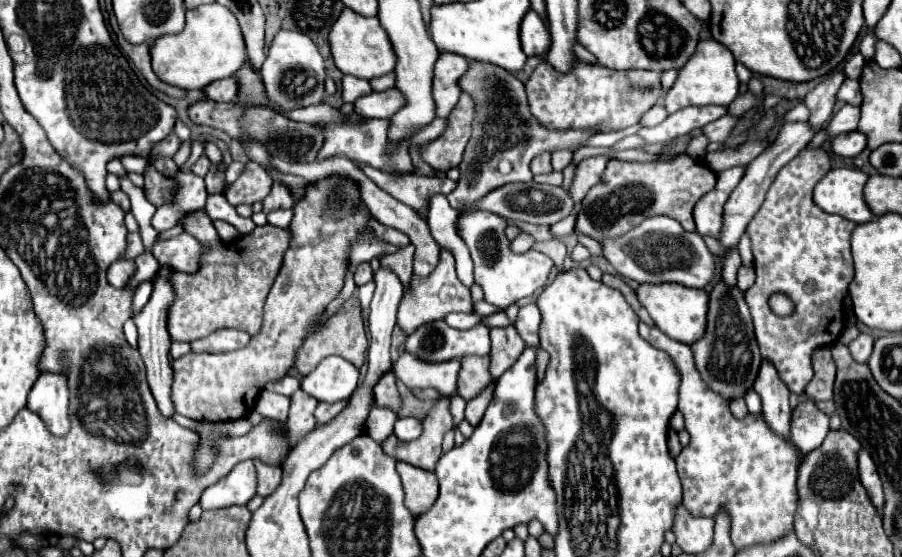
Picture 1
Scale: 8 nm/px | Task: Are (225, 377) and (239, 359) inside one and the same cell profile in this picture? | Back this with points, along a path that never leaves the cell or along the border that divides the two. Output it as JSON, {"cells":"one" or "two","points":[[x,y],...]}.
{"cells":"one","points":[[235,371]]}

